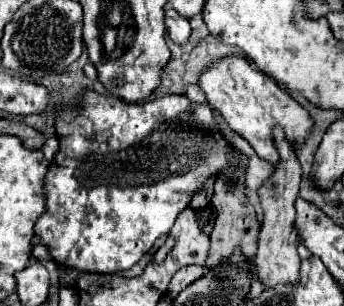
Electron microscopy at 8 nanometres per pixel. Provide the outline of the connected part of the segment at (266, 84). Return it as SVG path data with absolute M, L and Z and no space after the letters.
M230 53L220 63L200 73L198 87L204 91L210 107L216 109L226 119L230 129L242 135L254 147L260 159L276 165L278 151L272 141L274 127L282 127L288 139L296 143L310 135L314 123L302 105L298 105L272 77L254 67L256 65L252 65L244 55Z

